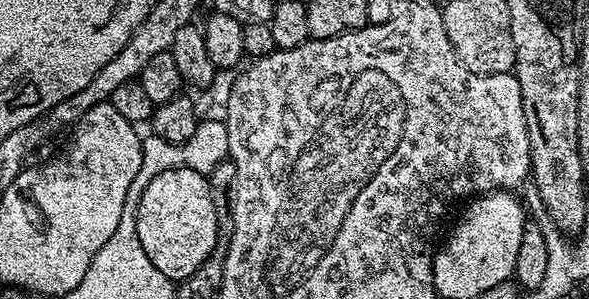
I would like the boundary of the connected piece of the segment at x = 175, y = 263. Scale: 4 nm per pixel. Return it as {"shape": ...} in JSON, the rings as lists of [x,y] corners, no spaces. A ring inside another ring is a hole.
{"shape":[[[185,166],[158,173],[158,177],[154,177],[150,185],[146,185],[146,193],[142,193],[142,201],[136,210],[136,228],[138,241],[142,241],[142,249],[146,249],[146,257],[150,257],[154,269],[158,269],[158,273],[173,281],[188,280],[218,247],[216,241],[218,216],[216,203],[212,199],[209,176],[200,170]]]}

